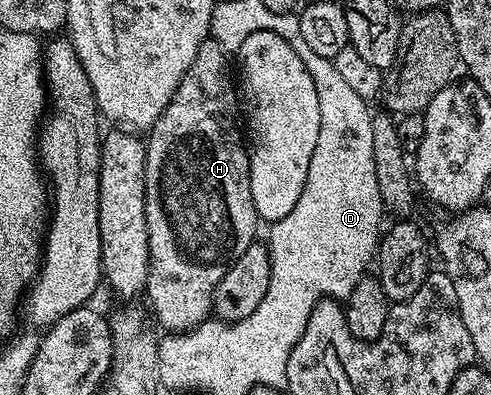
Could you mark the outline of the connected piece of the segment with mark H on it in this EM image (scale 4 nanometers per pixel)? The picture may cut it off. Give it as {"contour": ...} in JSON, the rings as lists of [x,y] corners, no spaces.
{"contour":[[[209,36],[204,39],[204,43],[198,48],[198,52],[194,56],[194,60],[190,64],[190,68],[186,68],[186,76],[182,76],[182,80],[178,84],[178,88],[174,92],[174,96],[170,100],[170,104],[166,104],[166,108],[162,112],[162,116],[158,116],[158,120],[152,125],[152,129],[146,138],[146,168],[144,169],[144,199],[146,200],[146,228],[148,229],[148,285],[146,287],[146,298],[152,301],[152,310],[156,313],[156,318],[165,327],[163,328],[168,332],[187,332],[194,326],[200,325],[209,317],[212,308],[212,297],[216,291],[216,285],[222,280],[222,276],[226,276],[226,272],[234,264],[234,260],[238,260],[238,256],[242,256],[242,252],[246,252],[246,248],[250,248],[250,244],[257,237],[256,225],[258,225],[258,219],[256,216],[256,209],[254,208],[254,200],[252,199],[252,193],[250,192],[250,164],[248,163],[249,151],[246,149],[245,139],[242,137],[242,130],[236,127],[236,118],[238,122],[238,102],[236,106],[236,94],[238,98],[238,86],[232,83],[232,70],[234,74],[234,66],[228,63],[230,58],[229,51],[221,48],[220,43],[215,38]]]}

